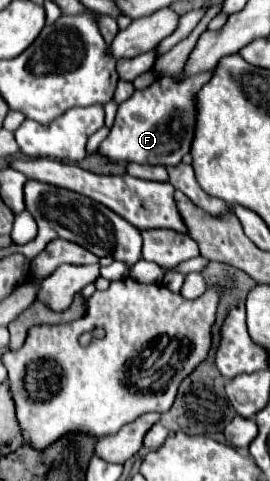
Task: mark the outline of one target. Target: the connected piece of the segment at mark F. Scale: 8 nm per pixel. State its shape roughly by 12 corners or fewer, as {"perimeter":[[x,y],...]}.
{"perimeter":[[212,74],[168,76],[118,106],[98,154],[176,166]]}

